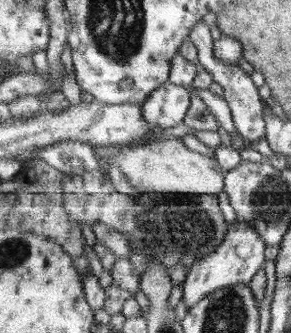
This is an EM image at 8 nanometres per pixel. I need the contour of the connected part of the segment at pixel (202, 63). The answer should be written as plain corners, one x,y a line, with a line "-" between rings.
200,21
200,23
192,29
192,32
188,35
188,40
198,48
198,66
203,67
206,72
210,72
212,78
214,78
214,82
224,87
223,98
228,102
228,106
230,106
236,132
240,134
244,143
254,146
254,142
262,140
264,136
267,136
267,122
264,113
264,101
262,100
262,96
260,96
258,86
255,86
254,80
250,78
250,73
239,69
238,65
225,63
215,55
214,38
212,38
212,34
210,34
208,24
204,24
203,21

